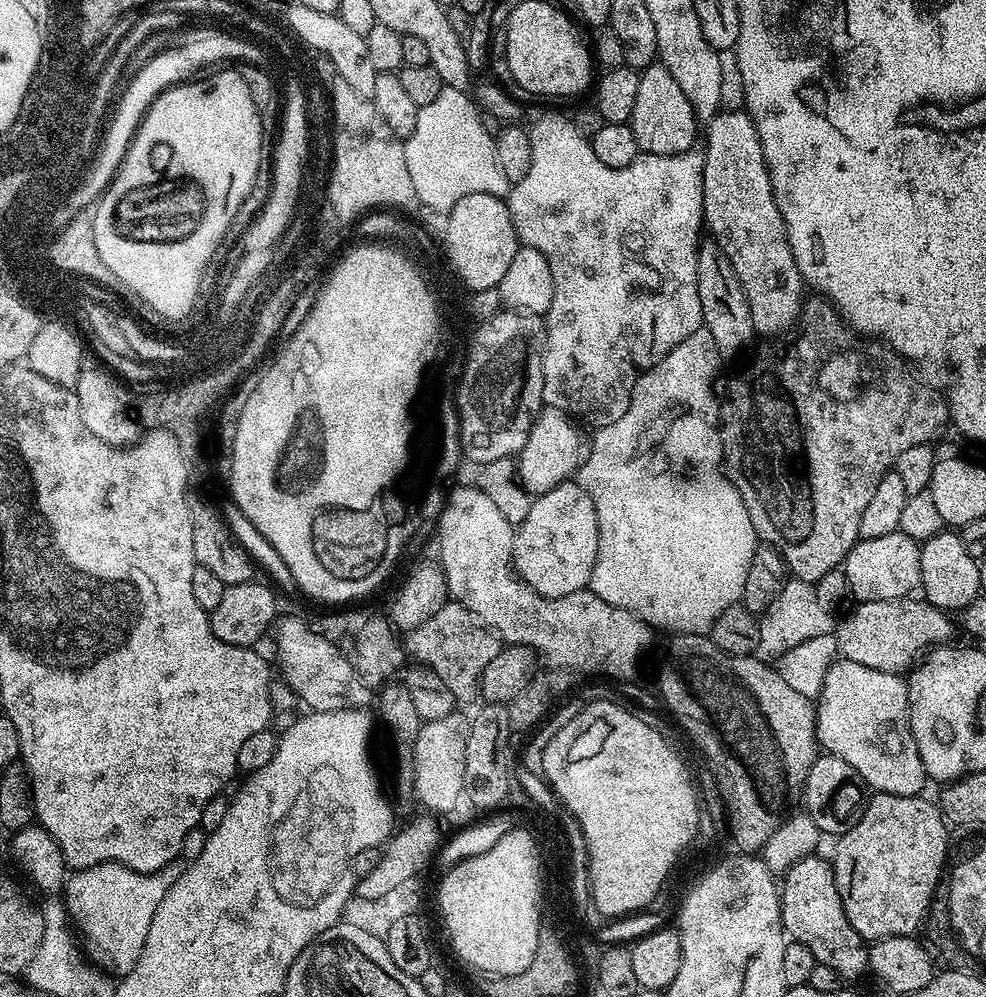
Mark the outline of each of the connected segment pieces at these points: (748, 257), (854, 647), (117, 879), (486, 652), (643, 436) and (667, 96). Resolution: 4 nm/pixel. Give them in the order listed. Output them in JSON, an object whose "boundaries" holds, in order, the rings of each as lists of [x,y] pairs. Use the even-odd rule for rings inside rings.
{"boundaries":[[[[719,111],[707,121],[708,145],[703,145],[704,153],[704,223],[707,231],[712,231],[711,239],[721,248],[738,274],[738,282],[748,299],[750,318],[757,333],[776,336],[793,327],[802,311],[802,297],[806,292],[803,276],[800,275],[794,254],[788,245],[784,232],[784,219],[772,199],[772,183],[768,177],[768,167],[762,154],[762,142],[758,130],[747,111]]],[[[923,598],[865,600],[835,625],[836,651],[843,659],[870,666],[870,670],[904,674],[929,650],[949,643],[952,624],[949,613]]],[[[177,858],[156,872],[136,872],[125,864],[109,862],[71,873],[62,892],[62,903],[68,909],[68,919],[75,931],[84,935],[83,951],[96,968],[112,978],[134,970],[146,942],[146,930],[150,930],[154,910],[158,910],[158,902],[166,898],[170,886],[174,886],[184,872],[186,864],[182,861]]],[[[450,600],[443,605],[434,616],[422,625],[417,627],[409,638],[409,649],[413,650],[415,658],[419,663],[431,668],[432,671],[438,674],[440,680],[448,687],[452,696],[457,703],[470,702],[474,698],[477,699],[479,695],[480,676],[486,670],[486,666],[490,666],[490,662],[497,657],[501,650],[502,644],[499,637],[494,635],[491,631],[473,624],[474,626],[468,626],[466,624],[467,612],[462,605],[456,601]]],[[[700,334],[695,337],[694,342],[674,346],[674,350],[670,350],[670,354],[662,358],[662,362],[658,362],[649,371],[641,372],[632,391],[630,406],[626,406],[626,414],[622,414],[618,422],[610,422],[610,426],[595,429],[596,437],[593,438],[592,444],[590,440],[590,447],[578,473],[578,483],[590,494],[598,518],[600,545],[592,571],[590,591],[622,610],[630,610],[653,629],[665,628],[668,632],[685,632],[685,637],[688,638],[700,638],[711,633],[718,617],[732,604],[741,603],[746,574],[758,547],[758,537],[750,522],[750,514],[746,514],[742,494],[733,486],[722,467],[724,451],[720,445],[720,406],[718,395],[716,396],[715,390],[712,389],[712,383],[716,380],[716,363],[721,363],[721,360],[718,346],[714,346],[714,338]]],[[[659,62],[640,72],[638,95],[634,101],[634,114],[630,123],[637,149],[650,156],[682,154],[697,143],[698,121],[696,111],[690,106],[690,98],[686,98],[678,82],[674,82],[674,74],[670,74],[670,70],[666,70],[666,66]]]]}

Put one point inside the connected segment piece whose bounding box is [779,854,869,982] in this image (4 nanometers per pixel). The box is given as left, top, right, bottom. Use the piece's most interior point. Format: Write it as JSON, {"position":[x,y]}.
{"position":[811,908]}

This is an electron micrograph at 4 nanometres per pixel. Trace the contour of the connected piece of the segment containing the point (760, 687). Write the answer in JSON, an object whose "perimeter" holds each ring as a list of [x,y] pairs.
{"perimeter":[[[754,654],[739,656],[736,667],[740,676],[745,676],[752,688],[756,688],[756,695],[760,696],[761,704],[764,704],[773,728],[776,728],[776,735],[780,736],[780,744],[784,744],[784,755],[788,756],[788,776],[792,776],[792,784],[796,784],[796,792],[792,794],[792,798],[799,803],[803,799],[806,778],[820,755],[815,701],[799,694],[798,690],[791,689],[783,681],[777,667],[762,661]]]}

